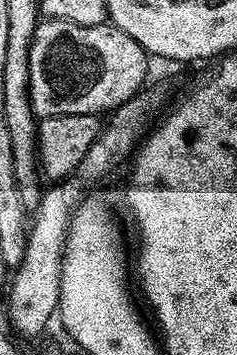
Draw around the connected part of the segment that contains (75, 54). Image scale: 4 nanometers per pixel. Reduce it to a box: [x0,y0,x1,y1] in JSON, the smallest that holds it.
[28,19,148,118]

